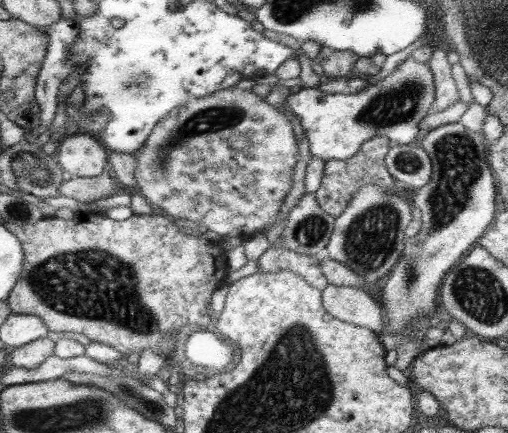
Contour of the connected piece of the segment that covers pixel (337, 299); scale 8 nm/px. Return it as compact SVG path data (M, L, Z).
M328 284L322 291L322 304L331 317L367 328L377 335L383 331L380 300L367 291Z

